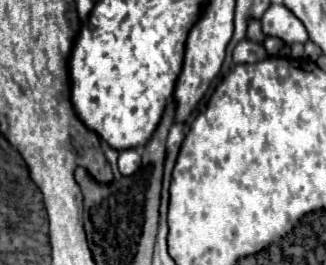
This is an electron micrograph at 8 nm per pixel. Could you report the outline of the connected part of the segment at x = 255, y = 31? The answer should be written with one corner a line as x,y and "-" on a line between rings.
250,18
250,20
248,20
248,40
252,40
252,42
262,42
262,38
264,38
264,34
262,34
260,20

